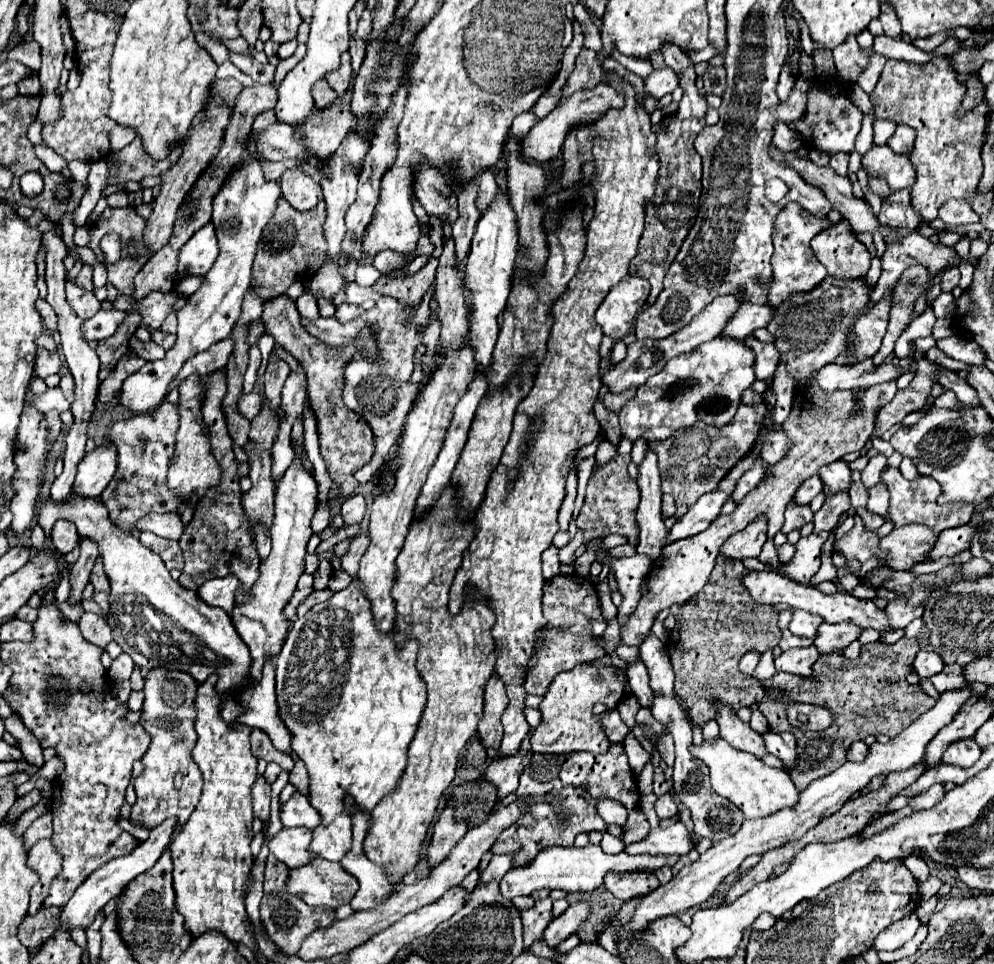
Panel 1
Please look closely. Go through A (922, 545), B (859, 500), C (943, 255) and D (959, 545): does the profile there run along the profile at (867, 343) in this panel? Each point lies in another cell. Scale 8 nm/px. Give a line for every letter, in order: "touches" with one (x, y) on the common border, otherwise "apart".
A: apart
B: apart
C: touches (881, 298)
D: apart

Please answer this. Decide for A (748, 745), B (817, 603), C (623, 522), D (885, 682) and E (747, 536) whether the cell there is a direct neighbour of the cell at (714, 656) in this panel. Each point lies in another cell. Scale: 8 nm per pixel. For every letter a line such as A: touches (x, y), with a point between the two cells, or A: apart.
A: touches (724, 705)
B: touches (748, 593)
C: apart
D: touches (762, 690)
E: touches (729, 558)

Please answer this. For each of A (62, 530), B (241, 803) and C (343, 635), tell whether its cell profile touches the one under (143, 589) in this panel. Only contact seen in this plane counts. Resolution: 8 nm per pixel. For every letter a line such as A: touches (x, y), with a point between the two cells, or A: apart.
A: touches (69, 521)
B: touches (215, 685)
C: touches (288, 729)

